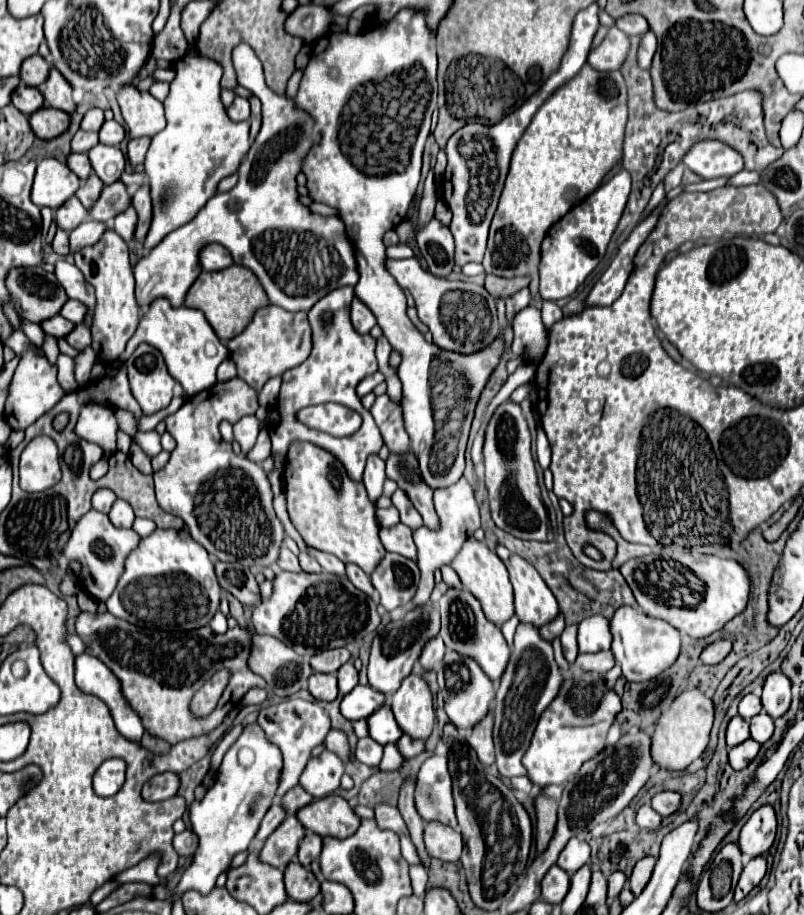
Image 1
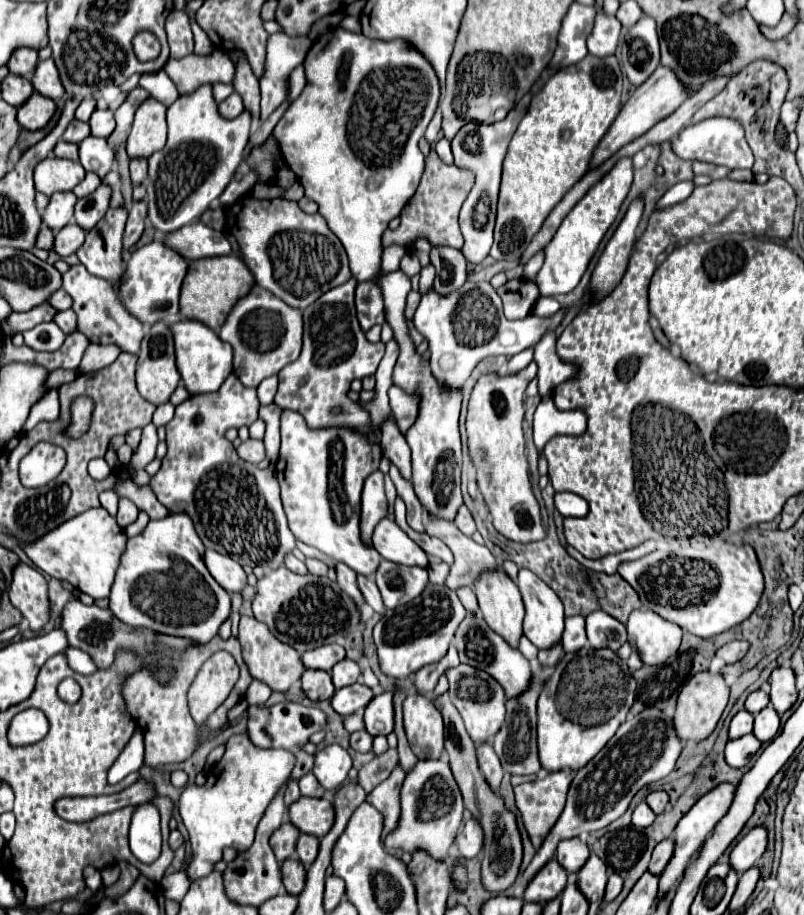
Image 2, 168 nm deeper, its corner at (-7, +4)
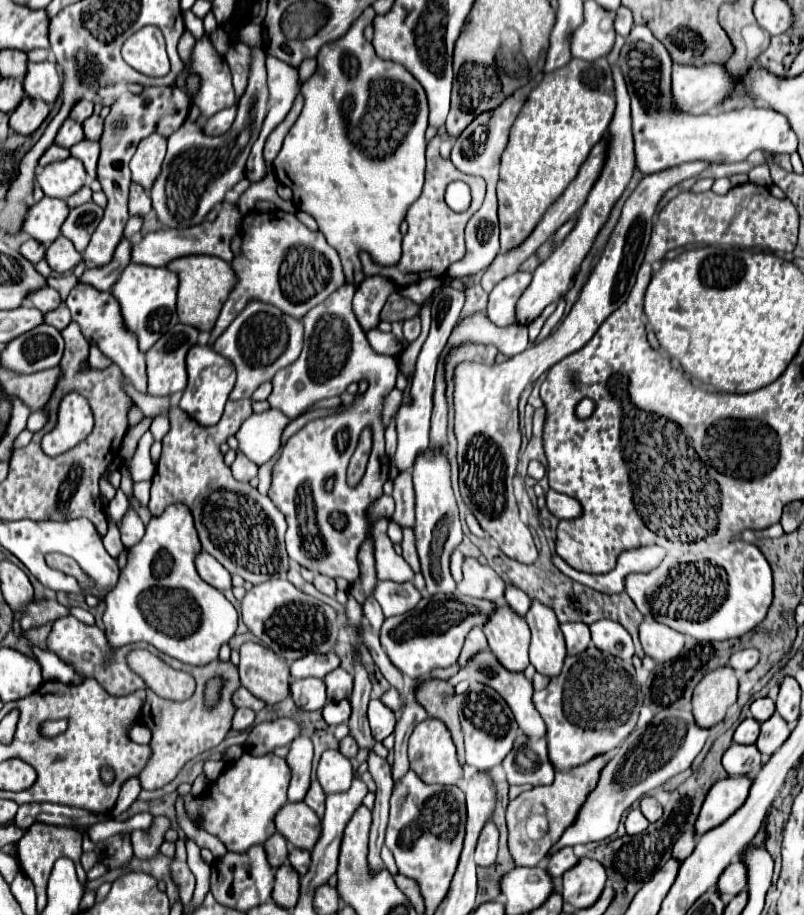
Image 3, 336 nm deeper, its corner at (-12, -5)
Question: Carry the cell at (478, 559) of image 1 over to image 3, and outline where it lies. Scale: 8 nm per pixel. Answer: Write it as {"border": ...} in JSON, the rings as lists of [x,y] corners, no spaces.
{"border":[[[500,604],[494,614],[490,614],[490,622],[482,628],[488,646],[494,656],[502,662],[504,668],[512,672],[524,672],[528,662],[528,644],[530,644],[530,628],[526,626],[524,616],[516,614],[508,604]]]}

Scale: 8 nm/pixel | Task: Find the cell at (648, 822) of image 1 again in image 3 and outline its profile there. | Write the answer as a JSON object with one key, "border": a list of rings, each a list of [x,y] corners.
{"border":[[[630,810],[628,818],[626,818],[626,832],[628,834],[640,834],[650,826],[650,822],[646,820],[646,816],[642,816],[640,810]]]}

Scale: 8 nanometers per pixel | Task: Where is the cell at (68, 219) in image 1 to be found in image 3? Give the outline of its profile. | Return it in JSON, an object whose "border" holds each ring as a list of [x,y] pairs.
{"border":[[[44,196],[38,204],[34,204],[28,210],[22,230],[36,238],[38,242],[42,242],[44,246],[50,246],[60,236],[60,228],[68,212],[70,208],[66,206],[64,200]]]}

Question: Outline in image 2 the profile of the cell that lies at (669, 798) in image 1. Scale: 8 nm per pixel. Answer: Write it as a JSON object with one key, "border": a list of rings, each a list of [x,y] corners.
{"border":[[[653,791],[647,795],[647,805],[653,809],[653,813],[661,813],[667,803],[669,803],[669,795],[665,791]]]}

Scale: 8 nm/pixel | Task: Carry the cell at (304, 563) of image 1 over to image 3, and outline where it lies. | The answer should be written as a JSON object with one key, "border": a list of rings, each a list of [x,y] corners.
{"border":[[[316,574],[316,576],[314,576],[314,586],[316,586],[322,594],[326,594],[326,596],[334,596],[334,594],[336,594],[336,584],[334,584],[334,580],[332,580],[332,578],[326,578],[324,574]]]}

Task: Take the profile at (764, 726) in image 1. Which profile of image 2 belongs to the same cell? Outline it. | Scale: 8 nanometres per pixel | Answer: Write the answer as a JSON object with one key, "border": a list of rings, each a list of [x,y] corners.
{"border":[[[767,705],[759,715],[755,715],[755,725],[753,725],[753,735],[761,741],[761,743],[767,743],[771,741],[777,731],[779,731],[779,715],[777,711],[773,709],[773,705]]]}

